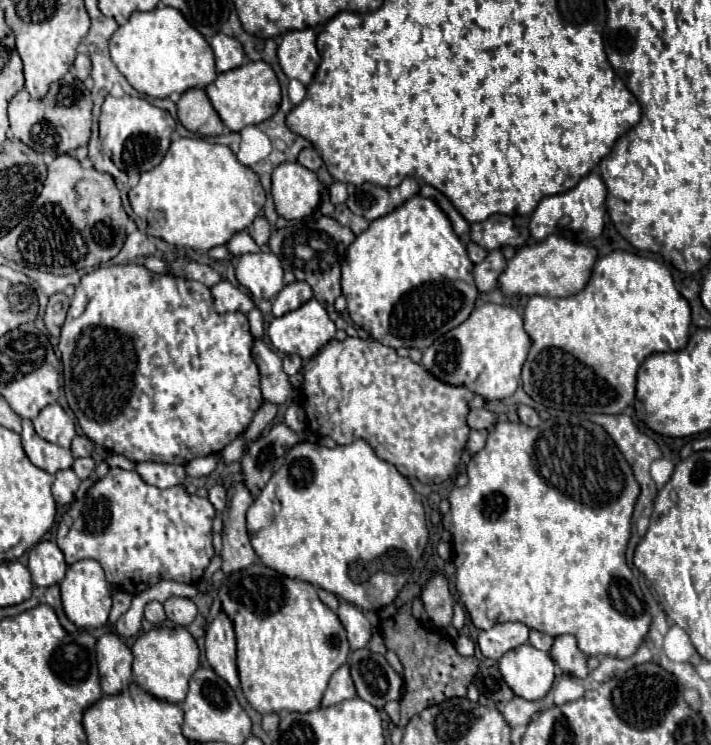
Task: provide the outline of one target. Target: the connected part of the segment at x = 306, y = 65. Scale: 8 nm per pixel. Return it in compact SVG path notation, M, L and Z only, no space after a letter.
M314 29L284 33L278 47L278 59L288 79L298 79L302 85L310 85L320 65Z

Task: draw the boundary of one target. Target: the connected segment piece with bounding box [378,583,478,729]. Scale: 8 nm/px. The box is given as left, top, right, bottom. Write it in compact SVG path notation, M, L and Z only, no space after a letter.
M408 583L398 599L392 605L386 605L378 611L380 617L380 633L384 637L384 643L390 651L394 651L404 667L404 695L400 699L400 729L406 727L406 723L424 711L430 705L438 705L452 697L466 697L466 687L470 685L472 677L478 671L478 659L476 657L462 657L454 649L454 643L444 635L428 633L414 617L412 617L412 601L420 595L418 583Z

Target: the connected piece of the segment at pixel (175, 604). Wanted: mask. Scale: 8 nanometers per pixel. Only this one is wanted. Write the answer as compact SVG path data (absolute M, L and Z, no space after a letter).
M170 597L168 601L164 601L164 611L166 617L176 625L188 625L196 617L196 605L186 597Z

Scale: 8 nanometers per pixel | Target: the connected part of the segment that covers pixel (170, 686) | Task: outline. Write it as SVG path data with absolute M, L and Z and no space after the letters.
M154 627L152 631L140 635L131 648L134 653L134 681L138 687L142 687L148 695L168 701L168 703L182 703L188 691L188 681L198 669L198 645L194 637L182 629L182 627Z

